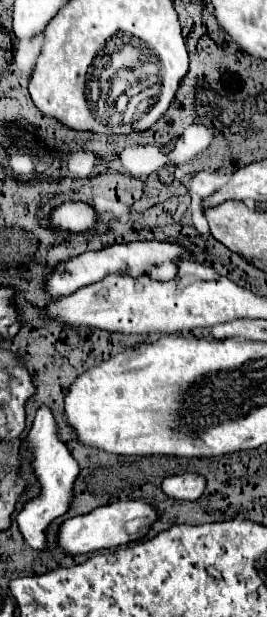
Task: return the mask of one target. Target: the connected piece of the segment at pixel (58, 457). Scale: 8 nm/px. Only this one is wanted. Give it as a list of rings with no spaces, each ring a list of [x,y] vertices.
[[[42,405],[36,413],[36,419],[34,419],[34,425],[28,433],[28,439],[26,439],[26,445],[32,449],[34,453],[34,471],[36,471],[36,477],[42,485],[42,493],[40,497],[28,501],[24,505],[24,509],[18,513],[16,521],[18,521],[18,527],[26,539],[26,543],[36,549],[36,551],[48,551],[48,543],[46,543],[46,529],[50,527],[50,523],[56,519],[56,517],[62,517],[70,505],[72,505],[72,499],[74,499],[74,481],[80,473],[78,469],[78,463],[76,459],[70,455],[66,443],[58,437],[58,425],[54,421],[54,413],[48,405]]]

